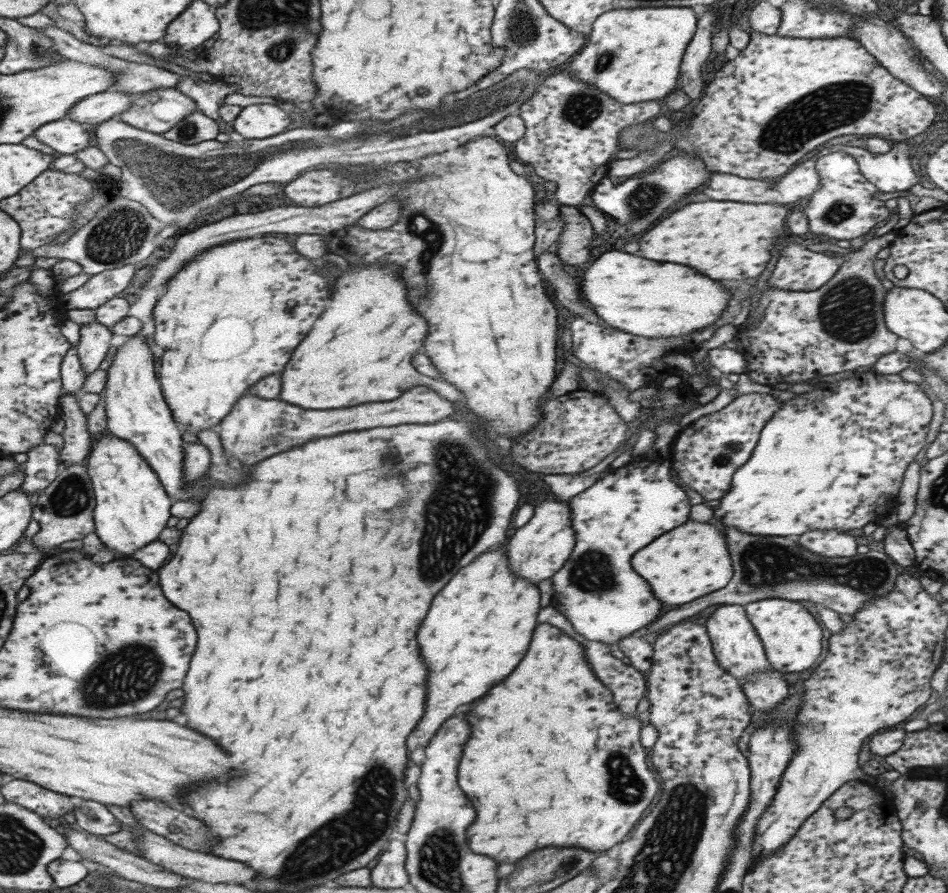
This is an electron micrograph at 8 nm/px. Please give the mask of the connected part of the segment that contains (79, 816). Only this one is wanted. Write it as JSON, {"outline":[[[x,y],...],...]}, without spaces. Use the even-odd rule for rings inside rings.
{"outline":[[[79,800],[73,808],[75,814],[75,826],[81,830],[87,830],[97,836],[109,836],[121,832],[125,828],[121,822],[117,822],[103,804],[93,800]]]}

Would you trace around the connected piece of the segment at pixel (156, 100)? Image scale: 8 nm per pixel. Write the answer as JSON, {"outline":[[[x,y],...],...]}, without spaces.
{"outline":[[[177,88],[151,90],[147,94],[135,94],[133,98],[131,108],[123,112],[119,120],[157,136],[169,132],[175,124],[179,124],[179,120],[193,114],[197,108],[195,102]]]}

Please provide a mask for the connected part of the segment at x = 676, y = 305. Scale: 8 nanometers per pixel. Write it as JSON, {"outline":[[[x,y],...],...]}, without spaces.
{"outline":[[[609,250],[581,278],[581,294],[597,316],[611,328],[635,336],[681,336],[705,328],[725,308],[729,294],[695,270],[669,262],[651,262],[633,254]]]}

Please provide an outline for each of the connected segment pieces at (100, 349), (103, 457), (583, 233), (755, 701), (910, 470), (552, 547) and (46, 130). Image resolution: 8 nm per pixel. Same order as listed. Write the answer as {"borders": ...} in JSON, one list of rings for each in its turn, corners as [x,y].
{"borders":[[[[89,322],[89,324],[83,324],[79,326],[79,346],[77,346],[77,356],[79,356],[79,362],[83,364],[83,368],[91,374],[97,370],[99,362],[105,358],[109,346],[111,346],[111,336],[113,332],[99,324],[99,322]]],[[[115,436],[95,438],[89,456],[85,458],[87,474],[93,484],[95,494],[95,534],[103,542],[107,550],[115,550],[125,556],[133,556],[133,552],[141,550],[143,546],[157,542],[163,528],[167,528],[167,520],[171,518],[169,508],[173,500],[163,490],[157,474],[151,466],[137,454],[137,450]]],[[[559,206],[559,214],[565,218],[565,230],[561,234],[561,244],[557,250],[557,256],[571,266],[581,266],[589,258],[587,244],[595,242],[595,236],[591,232],[591,226],[587,218],[579,212],[579,208],[571,206]]],[[[767,672],[753,676],[741,688],[749,702],[751,712],[771,712],[787,698],[787,684],[781,678],[781,672]]],[[[917,460],[909,462],[905,472],[903,472],[903,478],[901,478],[901,486],[897,490],[897,522],[899,526],[903,522],[907,522],[915,510],[915,496],[917,496],[917,490],[919,490],[919,472],[921,472],[921,466],[917,464]]],[[[545,500],[533,510],[533,518],[517,528],[513,538],[507,542],[507,562],[509,570],[521,578],[525,578],[531,584],[537,584],[541,580],[551,578],[563,562],[567,562],[571,550],[573,550],[573,528],[571,528],[571,516],[569,516],[569,504],[567,502],[553,502]]],[[[57,120],[57,122],[49,122],[45,126],[39,126],[37,132],[33,132],[33,136],[49,146],[53,152],[61,154],[63,158],[73,158],[77,156],[81,150],[89,148],[89,140],[91,140],[91,132],[93,128],[89,124],[81,124],[75,120]]]]}

